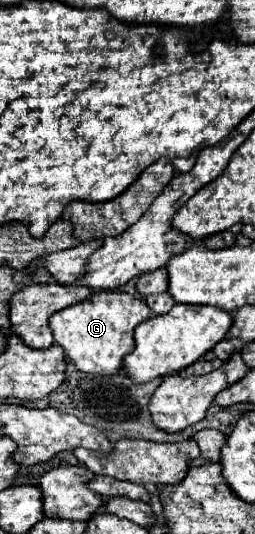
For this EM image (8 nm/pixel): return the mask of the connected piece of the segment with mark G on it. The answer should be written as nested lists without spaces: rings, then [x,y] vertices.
[[[92,293],[86,301],[80,301],[50,317],[50,329],[54,343],[64,349],[64,355],[82,373],[108,375],[120,373],[122,359],[134,349],[134,327],[152,317],[152,311],[140,297],[128,293]]]

